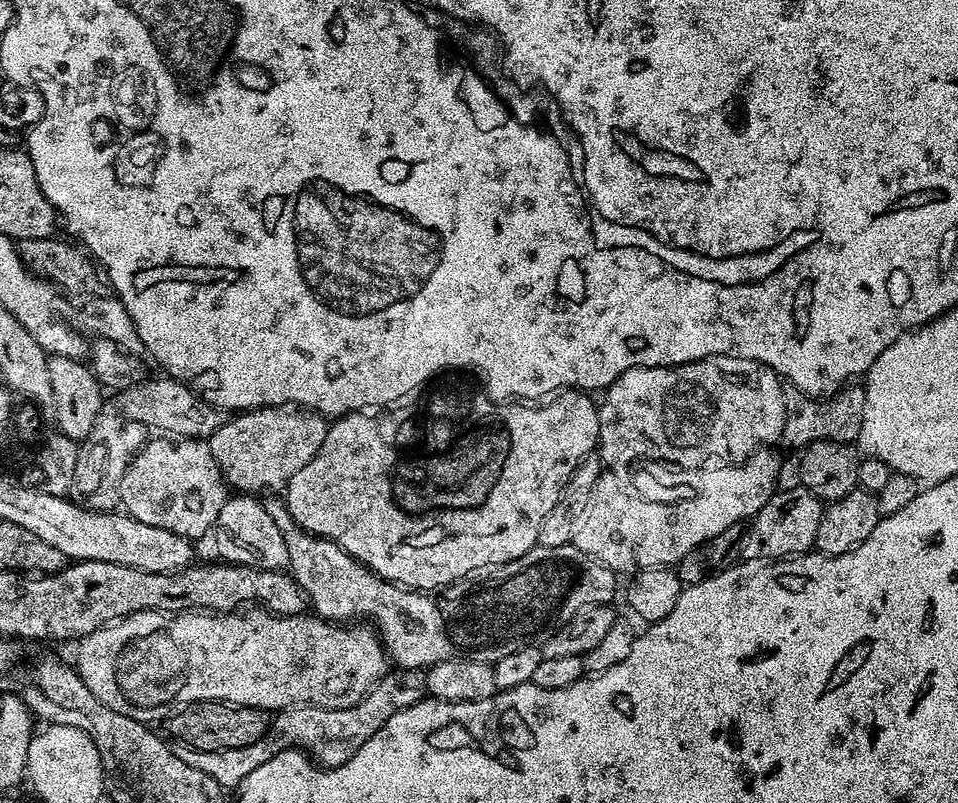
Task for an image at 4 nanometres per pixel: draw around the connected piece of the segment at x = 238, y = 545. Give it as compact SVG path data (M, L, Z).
M232 494L225 500L214 525L216 552L221 561L241 564L275 572L287 569L290 565L290 550L286 550L286 538L282 530L270 518L264 500L252 494Z

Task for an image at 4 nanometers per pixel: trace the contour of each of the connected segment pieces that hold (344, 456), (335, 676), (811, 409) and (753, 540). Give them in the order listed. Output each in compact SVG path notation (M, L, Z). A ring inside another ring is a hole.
M444 364L444 368L436 368L430 380L412 384L408 392L400 392L400 396L392 396L392 400L376 400L370 410L371 414L358 411L333 419L328 426L326 442L318 446L318 454L314 454L314 458L310 458L310 462L306 462L306 466L302 466L302 470L298 470L298 474L288 480L288 509L294 522L302 526L304 532L333 540L355 556L359 564L366 565L383 580L391 580L393 584L413 590L436 590L441 586L451 586L469 574L505 564L514 558L522 558L522 554L537 547L538 530L542 530L546 514L550 514L550 510L554 510L560 500L564 483L582 462L582 458L597 451L600 442L600 410L597 401L592 399L583 390L564 390L539 406L528 402L510 402L505 396L496 396L496 392L488 388L488 380L484 380L484 376L476 372L476 368L464 368L464 364Z
M260 606L253 607L251 610L233 610L227 614L217 614L211 610L189 610L174 613L135 612L122 620L106 624L102 628L95 628L89 636L83 637L78 644L80 649L76 652L74 667L80 673L82 682L86 682L86 686L90 686L90 691L94 694L94 698L98 698L98 702L110 706L110 710L118 710L118 714L126 714L126 718L145 722L160 719L163 721L171 716L174 710L196 704L199 700L222 700L225 704L245 704L247 708L265 710L294 708L302 704L319 708L349 708L357 704L390 668L390 661L385 653L384 645L380 643L379 635L371 627L368 627L369 629L364 627L368 626L341 626L331 620L321 620L315 614L281 616Z
M852 382L832 393L823 402L806 398L803 392L789 387L784 397L786 418L784 419L783 443L795 450L803 450L819 440L837 440L843 444L859 441L864 417L864 390L859 383Z
M803 486L784 488L773 492L762 510L747 525L738 552L744 560L779 560L803 554L815 545L818 522L825 505L810 489ZM752 524L752 525L751 525Z

